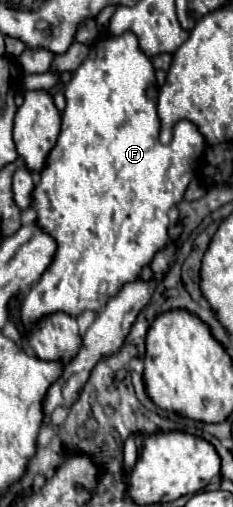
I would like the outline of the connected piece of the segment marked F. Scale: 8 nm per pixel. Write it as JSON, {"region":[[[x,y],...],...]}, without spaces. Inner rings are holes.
{"region":[[[134,33],[98,41],[66,85],[62,131],[32,191],[32,207],[38,215],[36,223],[44,233],[54,237],[58,249],[50,267],[20,303],[24,329],[58,311],[72,317],[78,317],[86,309],[100,311],[108,297],[118,295],[126,283],[136,281],[142,267],[150,265],[154,255],[168,243],[168,213],[184,199],[184,191],[195,177],[194,164],[204,153],[204,139],[194,123],[180,121],[174,127],[172,141],[162,145],[158,139],[160,121],[154,93],[158,93],[158,85],[152,61],[140,51]]]}

